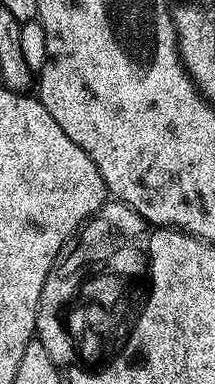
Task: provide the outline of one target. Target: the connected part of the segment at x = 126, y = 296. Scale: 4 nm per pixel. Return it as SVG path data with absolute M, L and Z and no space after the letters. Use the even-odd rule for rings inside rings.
M106 202L84 225L75 237L65 244L60 255L56 257L56 266L46 274L46 282L42 286L42 294L38 298L36 311L35 339L42 342L46 354L57 366L72 366L79 359L88 366L100 366L112 359L124 343L128 341L128 333L132 330L134 318L138 312L138 304L132 301L132 292L128 284L120 276L96 276L88 280L80 288L76 296L76 305L68 312L66 327L56 324L56 318L48 314L53 300L64 300L68 294L65 290L68 279L75 272L83 270L87 264L100 260L107 254L108 248L117 248L112 256L112 264L124 276L144 276L148 270L148 253L146 251L146 221L137 214L129 204L123 202ZM67 328L74 328L75 334L69 334ZM86 340L82 350L77 353L76 343Z

